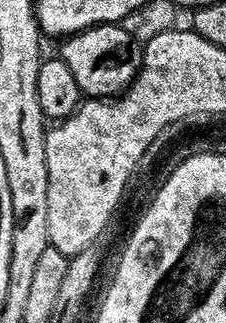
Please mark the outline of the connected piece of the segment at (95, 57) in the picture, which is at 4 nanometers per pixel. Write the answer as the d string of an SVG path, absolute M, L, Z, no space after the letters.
M119 23L99 24L76 32L63 41L58 52L59 59L70 66L74 82L88 98L115 98L132 85L140 69L141 41L135 40Z

